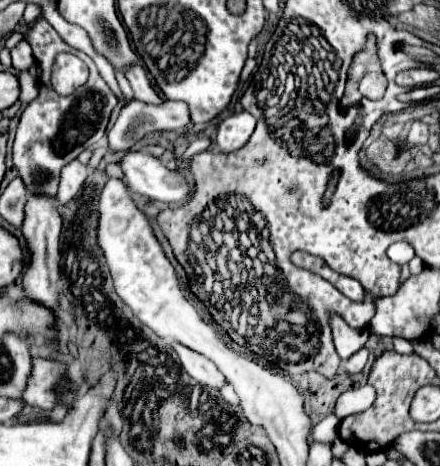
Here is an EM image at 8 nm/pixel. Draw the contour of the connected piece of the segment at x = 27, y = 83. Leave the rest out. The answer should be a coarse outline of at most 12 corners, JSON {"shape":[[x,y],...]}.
{"shape":[[29,70],[20,71],[20,100],[38,96],[38,84]]}

